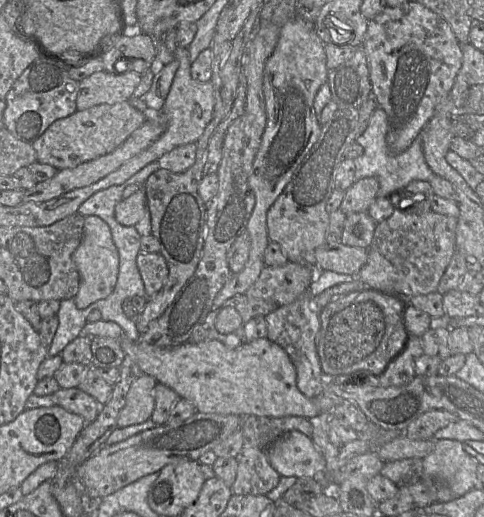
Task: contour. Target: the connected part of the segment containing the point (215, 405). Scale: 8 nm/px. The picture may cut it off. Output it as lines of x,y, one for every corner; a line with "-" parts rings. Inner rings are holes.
96,321
86,323
79,336
108,337
120,343
125,356
136,362
143,374
153,377
181,398
193,405
196,412
217,415
255,415
265,417
300,416
307,419
322,413
331,413
339,400
344,400
329,393
308,398
297,387
297,373
293,362
286,351
267,338
244,341
237,347
228,347
218,340
207,340
197,344
185,343
175,348
159,348
140,341
130,340
122,328
112,321

